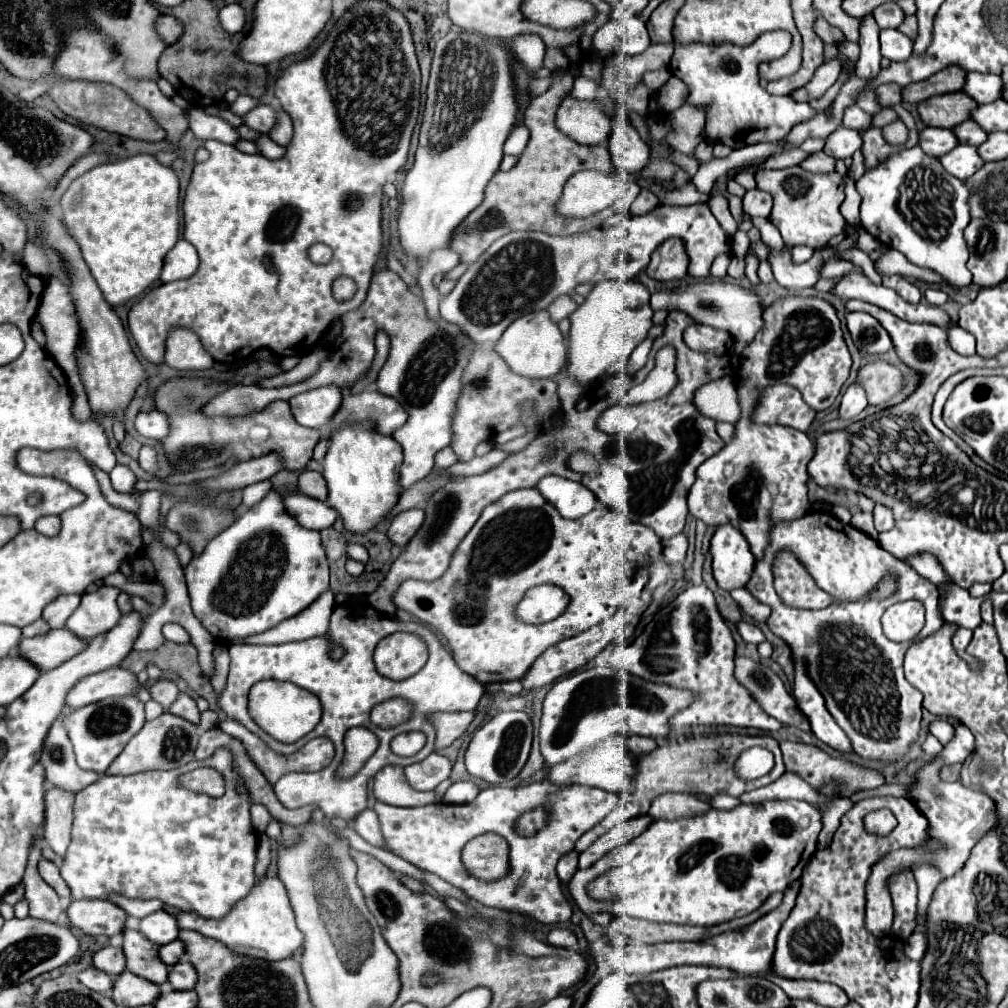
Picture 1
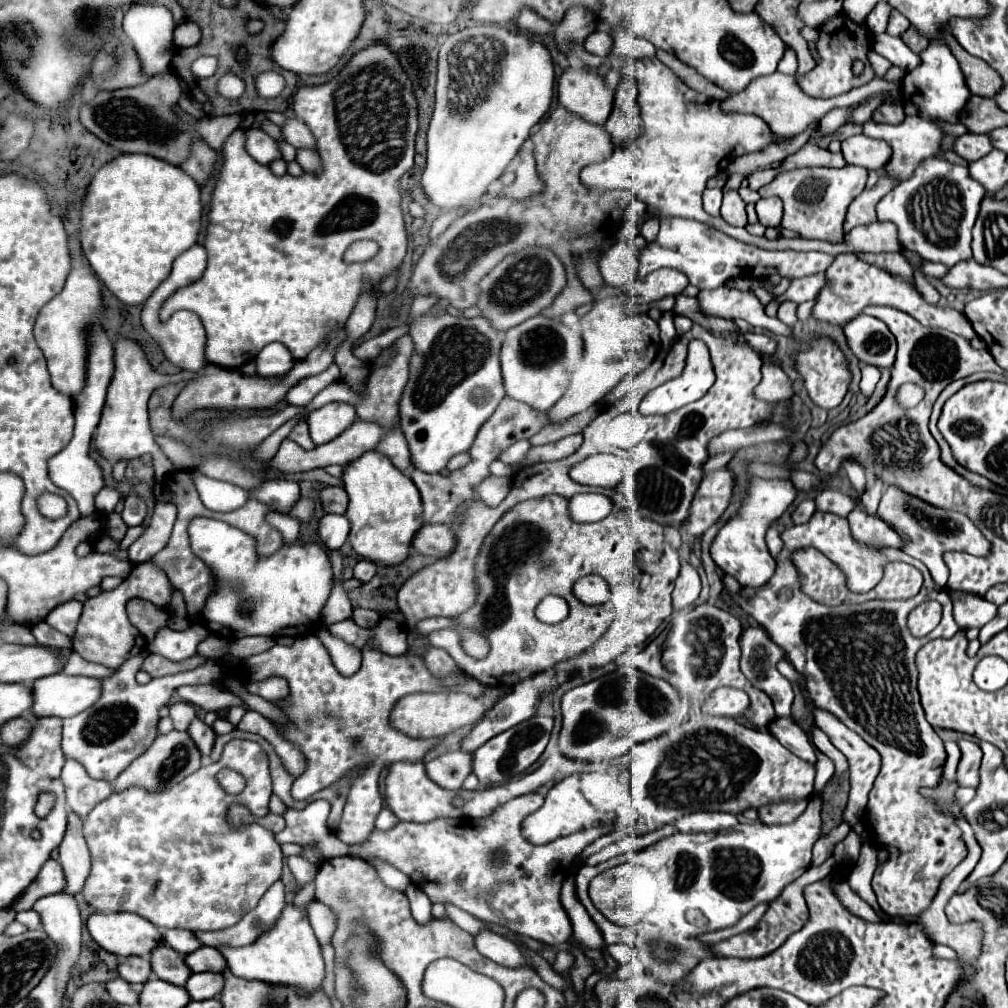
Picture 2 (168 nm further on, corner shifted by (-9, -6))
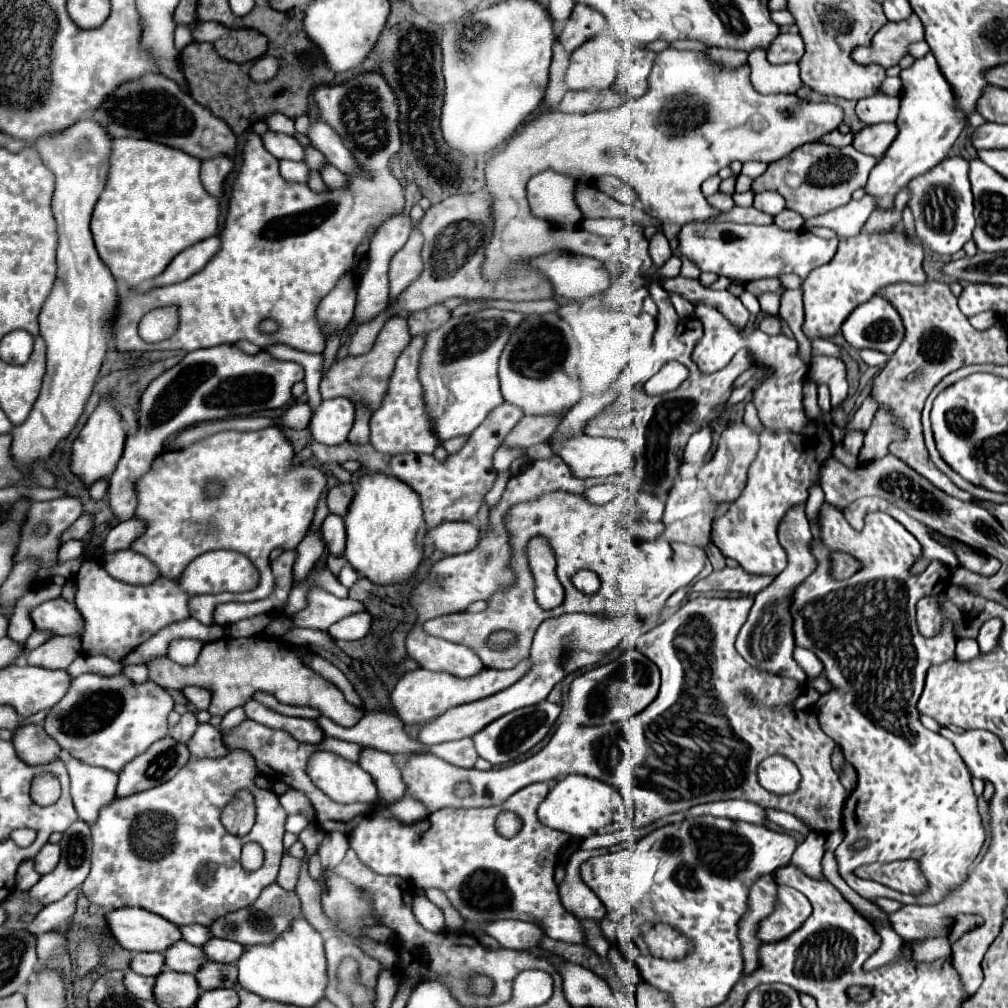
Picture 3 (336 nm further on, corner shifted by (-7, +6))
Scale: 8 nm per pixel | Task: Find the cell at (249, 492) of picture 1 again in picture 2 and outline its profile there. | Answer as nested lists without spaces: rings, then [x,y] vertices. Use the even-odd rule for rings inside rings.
[[[276,512],[266,515],[266,521],[278,529],[286,543],[294,543],[300,537],[300,524],[297,520]]]

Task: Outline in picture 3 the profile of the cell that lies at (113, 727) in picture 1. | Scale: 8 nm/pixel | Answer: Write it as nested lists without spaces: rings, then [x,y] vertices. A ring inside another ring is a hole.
[[[94,673],[80,675],[72,679],[72,687],[68,687],[68,693],[56,707],[52,707],[44,719],[44,729],[50,737],[56,739],[56,743],[70,753],[72,757],[94,765],[94,767],[104,767],[108,771],[120,773],[124,765],[128,765],[136,755],[142,755],[152,743],[158,739],[166,737],[170,733],[168,727],[168,715],[174,709],[174,699],[166,689],[156,685],[154,681],[146,681],[142,685],[132,683],[124,675],[114,675],[114,677],[102,677]]]

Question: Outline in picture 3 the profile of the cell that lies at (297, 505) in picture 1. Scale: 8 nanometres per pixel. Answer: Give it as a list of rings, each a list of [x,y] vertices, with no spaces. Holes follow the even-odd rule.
[[[328,515],[322,523],[322,537],[326,541],[328,553],[334,557],[340,557],[344,551],[344,543],[346,543],[346,527],[340,515]]]

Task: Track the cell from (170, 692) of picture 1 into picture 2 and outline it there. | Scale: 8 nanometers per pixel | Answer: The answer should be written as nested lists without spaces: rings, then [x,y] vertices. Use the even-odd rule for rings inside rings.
[[[176,701],[176,703],[170,703],[168,707],[170,707],[170,719],[174,723],[174,729],[186,731],[188,725],[190,725],[190,721],[196,715],[194,707],[190,703],[186,703],[186,701]]]

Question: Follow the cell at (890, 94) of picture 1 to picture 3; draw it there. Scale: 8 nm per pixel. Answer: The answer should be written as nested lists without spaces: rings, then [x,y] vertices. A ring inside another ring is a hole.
[[[874,95],[858,101],[856,105],[856,115],[860,117],[860,121],[868,125],[894,121],[898,117],[898,111],[900,111],[900,97],[890,97],[890,95]]]

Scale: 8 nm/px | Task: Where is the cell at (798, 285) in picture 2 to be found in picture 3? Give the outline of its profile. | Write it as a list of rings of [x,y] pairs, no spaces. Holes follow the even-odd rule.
[[[780,289],[778,293],[764,293],[764,295],[758,297],[760,307],[762,307],[762,311],[764,311],[766,315],[776,315],[776,311],[778,311],[778,307],[780,307],[780,295],[782,295],[782,291],[784,291],[784,289]]]

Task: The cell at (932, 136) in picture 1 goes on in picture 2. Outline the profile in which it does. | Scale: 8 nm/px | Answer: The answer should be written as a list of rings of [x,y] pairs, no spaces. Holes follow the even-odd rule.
[[[966,133],[966,135],[956,137],[956,141],[954,141],[954,153],[958,153],[966,161],[976,161],[990,151],[992,151],[992,145],[986,135]]]

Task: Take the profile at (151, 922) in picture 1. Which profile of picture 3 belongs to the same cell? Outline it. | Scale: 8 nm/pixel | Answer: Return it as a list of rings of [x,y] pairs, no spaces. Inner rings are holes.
[[[186,925],[186,927],[180,927],[182,931],[182,939],[192,943],[192,945],[206,945],[210,939],[212,939],[212,933],[208,931],[208,927],[202,927],[202,925]]]

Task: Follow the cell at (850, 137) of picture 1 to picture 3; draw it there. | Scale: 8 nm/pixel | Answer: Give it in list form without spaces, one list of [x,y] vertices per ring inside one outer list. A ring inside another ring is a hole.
[[[878,123],[878,125],[868,125],[862,131],[856,133],[854,139],[854,147],[866,155],[874,155],[874,157],[884,157],[886,149],[892,145],[892,141],[898,135],[898,127],[896,123]]]

